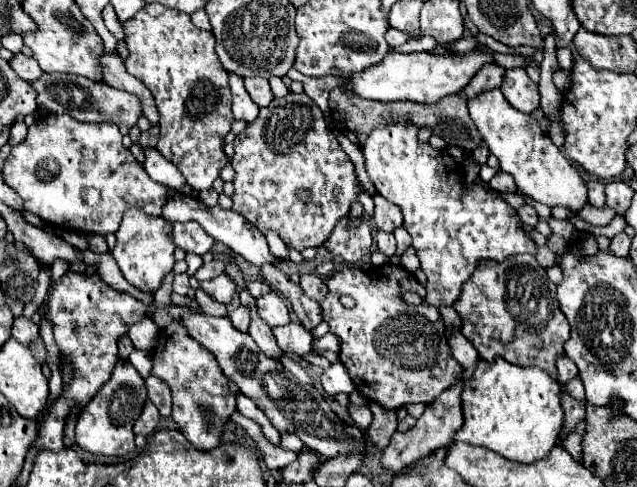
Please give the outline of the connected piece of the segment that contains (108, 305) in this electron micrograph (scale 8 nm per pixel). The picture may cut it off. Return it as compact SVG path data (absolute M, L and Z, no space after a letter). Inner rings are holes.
M67 272L61 282L57 282L53 294L47 302L39 306L39 312L45 312L53 322L55 342L59 350L67 354L67 358L75 366L73 380L63 388L61 398L53 404L49 412L39 416L41 430L39 438L33 446L41 450L61 450L63 448L63 426L65 418L73 406L87 404L95 392L109 380L113 366L117 364L117 338L129 330L131 324L139 322L145 316L145 306L125 292L117 292L105 282L99 280L97 274L79 274Z

